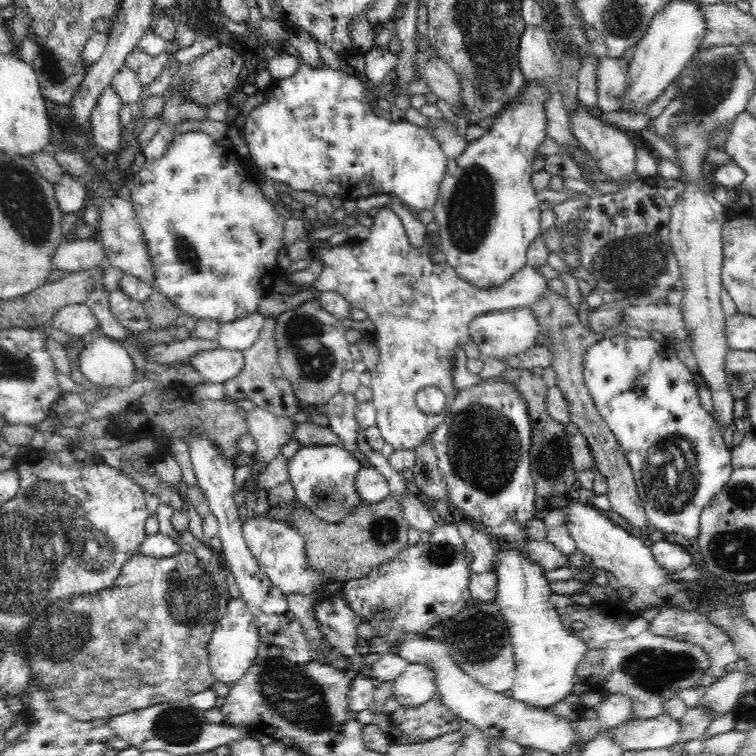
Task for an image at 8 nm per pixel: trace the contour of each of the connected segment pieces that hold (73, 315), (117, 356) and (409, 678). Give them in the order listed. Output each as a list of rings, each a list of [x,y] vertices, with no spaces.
[[[86,303],[71,304],[56,310],[51,320],[51,326],[63,330],[69,336],[82,337],[84,334],[96,330],[99,322]]]
[[[100,335],[79,352],[79,369],[97,386],[128,388],[134,384],[136,367],[124,346]]]
[[[409,664],[404,673],[396,678],[391,697],[404,708],[419,708],[438,694],[436,676],[425,666]]]

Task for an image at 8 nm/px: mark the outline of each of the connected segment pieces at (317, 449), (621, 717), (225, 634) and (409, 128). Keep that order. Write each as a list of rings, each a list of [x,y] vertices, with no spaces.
[[[341,444],[301,446],[288,460],[289,481],[295,490],[296,500],[326,522],[337,522],[353,507],[361,505],[356,491],[356,474],[361,468],[358,457]]]
[[[622,693],[609,694],[606,700],[600,701],[593,708],[597,712],[597,720],[603,731],[626,724],[628,720],[635,718],[631,700]]]
[[[230,598],[224,617],[216,624],[208,642],[209,667],[213,678],[227,686],[241,680],[255,662],[259,645],[259,631],[253,621],[253,615],[248,611],[248,606],[241,598]]]
[[[301,63],[290,78],[274,84],[270,98],[246,116],[244,138],[250,148],[250,159],[254,158],[254,162],[264,170],[264,176],[288,184],[298,192],[316,192],[319,198],[338,196],[344,200],[394,192],[414,213],[425,209],[432,211],[440,195],[440,184],[446,175],[449,159],[427,128],[420,128],[404,119],[393,122],[376,116],[372,112],[372,100],[366,97],[365,90],[365,80],[362,82],[349,64],[341,69],[327,65],[322,69]]]

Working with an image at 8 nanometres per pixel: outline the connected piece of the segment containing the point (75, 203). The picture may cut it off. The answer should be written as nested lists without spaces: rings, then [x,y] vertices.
[[[64,173],[60,182],[56,182],[54,187],[55,198],[63,214],[83,212],[88,199],[86,198],[87,187],[82,180],[71,176],[70,173]]]

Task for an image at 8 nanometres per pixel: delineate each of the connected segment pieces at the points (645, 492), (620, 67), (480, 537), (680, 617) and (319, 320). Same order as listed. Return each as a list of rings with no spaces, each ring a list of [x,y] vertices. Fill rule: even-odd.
[[[626,334],[611,336],[611,338],[603,338],[595,342],[588,352],[583,356],[583,377],[585,385],[588,387],[594,401],[596,409],[600,416],[606,421],[609,429],[616,437],[620,445],[621,452],[624,452],[625,460],[628,461],[629,468],[633,472],[633,480],[636,481],[637,494],[641,500],[641,506],[645,510],[645,516],[648,522],[653,526],[653,530],[662,530],[662,532],[673,532],[684,536],[684,538],[698,538],[700,534],[700,514],[705,506],[711,502],[712,498],[720,492],[721,487],[728,482],[733,472],[730,465],[731,450],[726,446],[726,442],[722,439],[722,430],[717,428],[713,422],[712,413],[708,413],[700,405],[698,397],[699,385],[694,381],[694,377],[686,368],[686,365],[680,361],[674,349],[666,342],[658,342],[651,337],[634,338],[628,337]]]
[[[598,58],[600,68],[598,68],[598,100],[596,111],[599,113],[610,113],[617,109],[620,96],[624,91],[624,86],[629,68],[628,61],[624,58]]]
[[[466,518],[464,521],[459,521],[456,526],[471,554],[470,570],[474,573],[488,572],[496,553],[488,535],[470,525],[470,520]]]
[[[669,607],[668,609],[661,609],[653,619],[649,624],[650,633],[656,634],[657,637],[669,638],[672,641],[700,646],[705,651],[710,664],[702,678],[697,682],[697,686],[707,689],[715,685],[728,672],[728,669],[740,660],[739,653],[728,634],[725,634],[722,628],[712,625],[706,617],[698,615],[696,611],[684,611],[678,607]]]
[[[318,298],[308,299],[298,308],[286,310],[276,317],[273,336],[276,337],[277,364],[280,365],[282,376],[292,385],[301,404],[305,404],[305,406],[308,404],[327,404],[341,391],[342,374],[352,369],[356,362],[352,359],[348,349],[350,343],[344,337],[346,330],[347,328],[338,321],[338,318],[324,310]]]

